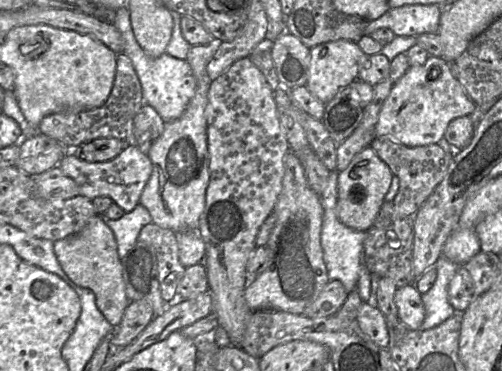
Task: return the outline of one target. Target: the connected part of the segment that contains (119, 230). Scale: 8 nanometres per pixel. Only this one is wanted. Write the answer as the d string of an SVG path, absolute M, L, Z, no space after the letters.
M138 204L132 211L125 212L118 220L101 217L114 234L120 260L123 260L136 244L141 229L152 222L150 213L141 204Z

